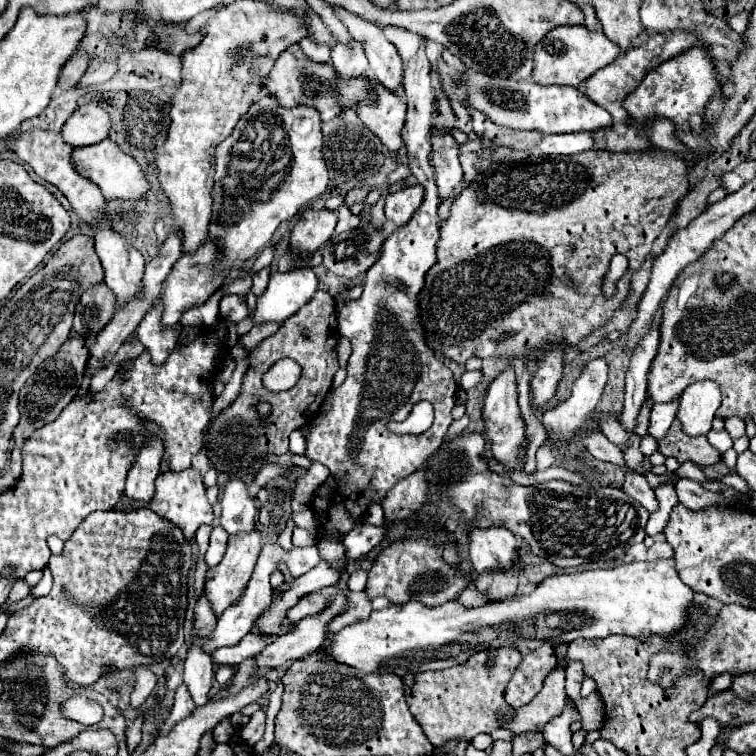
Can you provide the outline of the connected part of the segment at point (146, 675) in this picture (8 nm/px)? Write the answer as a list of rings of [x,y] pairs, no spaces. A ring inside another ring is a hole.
[[[135,668],[135,685],[130,695],[131,706],[137,708],[145,702],[145,698],[155,688],[157,676],[149,668]]]

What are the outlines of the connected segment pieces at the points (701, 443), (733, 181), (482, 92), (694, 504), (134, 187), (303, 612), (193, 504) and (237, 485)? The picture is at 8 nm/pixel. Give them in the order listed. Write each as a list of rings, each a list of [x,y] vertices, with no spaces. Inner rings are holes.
[[[675,420],[669,428],[669,432],[665,434],[665,438],[661,440],[659,450],[665,456],[675,456],[679,462],[691,460],[697,466],[713,466],[721,460],[719,452],[707,442],[705,436],[697,436],[691,438],[681,430],[679,420]]]
[[[725,172],[721,176],[721,188],[727,190],[727,192],[735,192],[735,190],[741,190],[745,186],[745,180],[737,174],[737,172]]]
[[[465,74],[465,92],[473,108],[481,110],[495,124],[515,128],[515,130],[541,130],[543,134],[563,134],[563,132],[585,132],[595,128],[611,126],[611,116],[605,108],[591,102],[573,86],[539,86],[531,80],[509,80],[487,74]]]
[[[681,478],[675,484],[675,492],[679,498],[679,504],[683,504],[689,510],[701,510],[707,506],[731,506],[735,500],[723,500],[717,492],[709,492],[705,490],[699,482],[689,480],[689,478]]]
[[[109,138],[85,148],[73,148],[73,168],[77,168],[81,176],[89,176],[89,180],[93,180],[93,184],[101,188],[105,198],[133,200],[133,198],[141,198],[147,190],[147,180],[139,164]]]
[[[313,592],[313,594],[309,594],[309,596],[303,596],[303,598],[287,612],[287,620],[293,622],[293,624],[297,624],[301,618],[321,612],[321,608],[325,608],[327,604],[329,604],[329,598],[327,598],[323,592]]]
[[[189,468],[187,472],[171,472],[171,470],[161,472],[155,480],[155,494],[153,500],[149,502],[149,508],[159,516],[177,524],[187,538],[193,538],[195,530],[201,524],[213,524],[213,508],[205,498],[203,476],[195,468]]]
[[[229,476],[221,496],[219,524],[229,532],[229,536],[233,536],[237,532],[251,530],[255,518],[257,518],[255,498],[249,494],[247,486],[239,476]]]

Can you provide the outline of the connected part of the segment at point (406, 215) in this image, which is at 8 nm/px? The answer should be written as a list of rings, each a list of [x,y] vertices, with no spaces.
[[[419,184],[391,192],[385,198],[385,216],[395,226],[403,226],[411,220],[413,212],[419,208],[421,200],[423,200],[423,188]]]

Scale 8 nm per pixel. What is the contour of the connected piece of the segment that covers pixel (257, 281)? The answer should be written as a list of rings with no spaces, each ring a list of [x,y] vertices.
[[[270,266],[265,267],[259,273],[255,274],[252,279],[253,282],[251,287],[252,293],[260,296],[265,291],[268,285],[270,275],[271,275]]]

